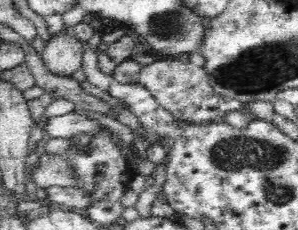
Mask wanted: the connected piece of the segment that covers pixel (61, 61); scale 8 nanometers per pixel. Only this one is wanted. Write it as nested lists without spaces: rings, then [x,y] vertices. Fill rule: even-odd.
[[[64,28],[45,44],[42,59],[53,73],[70,77],[81,68],[83,54],[84,42]]]

